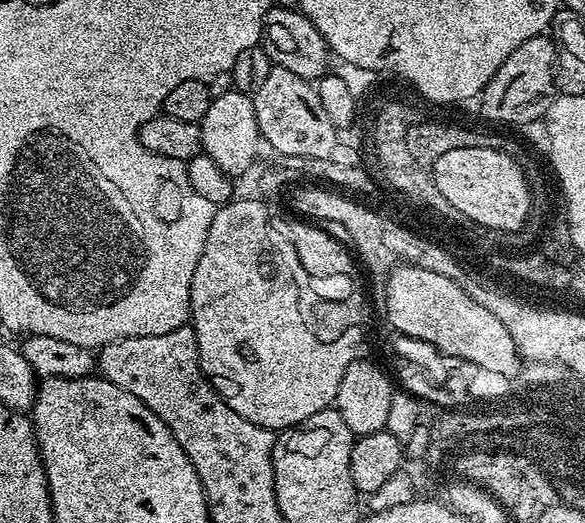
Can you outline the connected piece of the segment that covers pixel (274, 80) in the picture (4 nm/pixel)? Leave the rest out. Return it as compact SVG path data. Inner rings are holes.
M273 65L267 71L267 79L259 83L251 96L261 137L267 141L270 150L281 152L283 156L328 158L339 140L339 128L323 111L314 82L299 79L299 75L287 71L287 67Z

